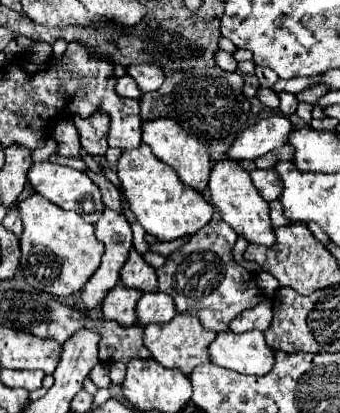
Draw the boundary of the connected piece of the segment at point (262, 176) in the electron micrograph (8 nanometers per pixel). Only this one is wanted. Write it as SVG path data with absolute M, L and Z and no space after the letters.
M255 169L255 171L251 171L251 179L265 201L275 201L281 195L281 181L275 171Z

